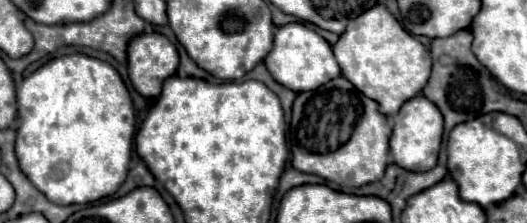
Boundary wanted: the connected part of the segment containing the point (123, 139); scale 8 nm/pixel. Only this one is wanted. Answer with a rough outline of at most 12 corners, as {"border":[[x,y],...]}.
{"border":[[70,53],[16,91],[20,169],[56,205],[116,193],[136,115]]}

